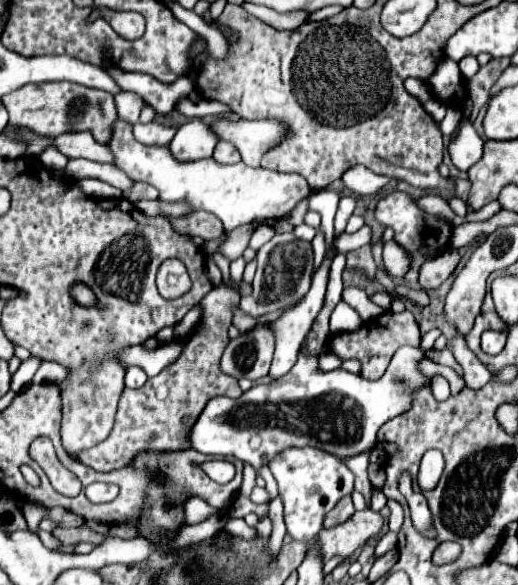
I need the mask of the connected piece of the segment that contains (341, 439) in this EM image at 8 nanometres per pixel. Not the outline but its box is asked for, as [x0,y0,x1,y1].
[190,347,432,471]

